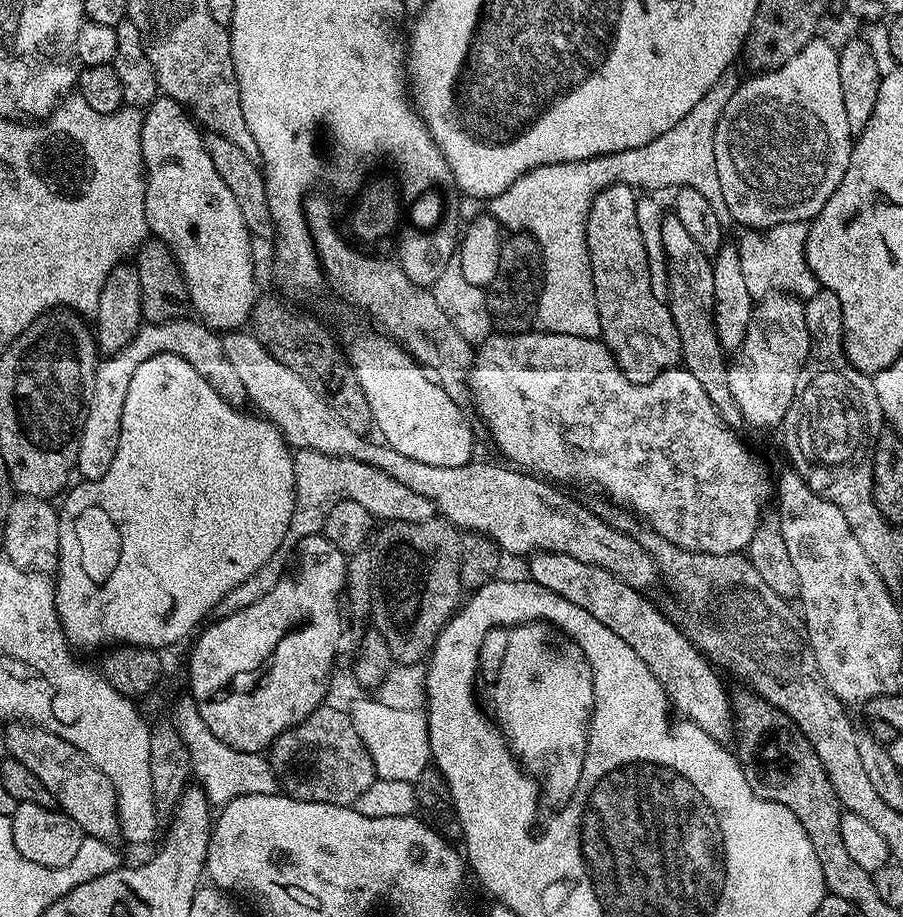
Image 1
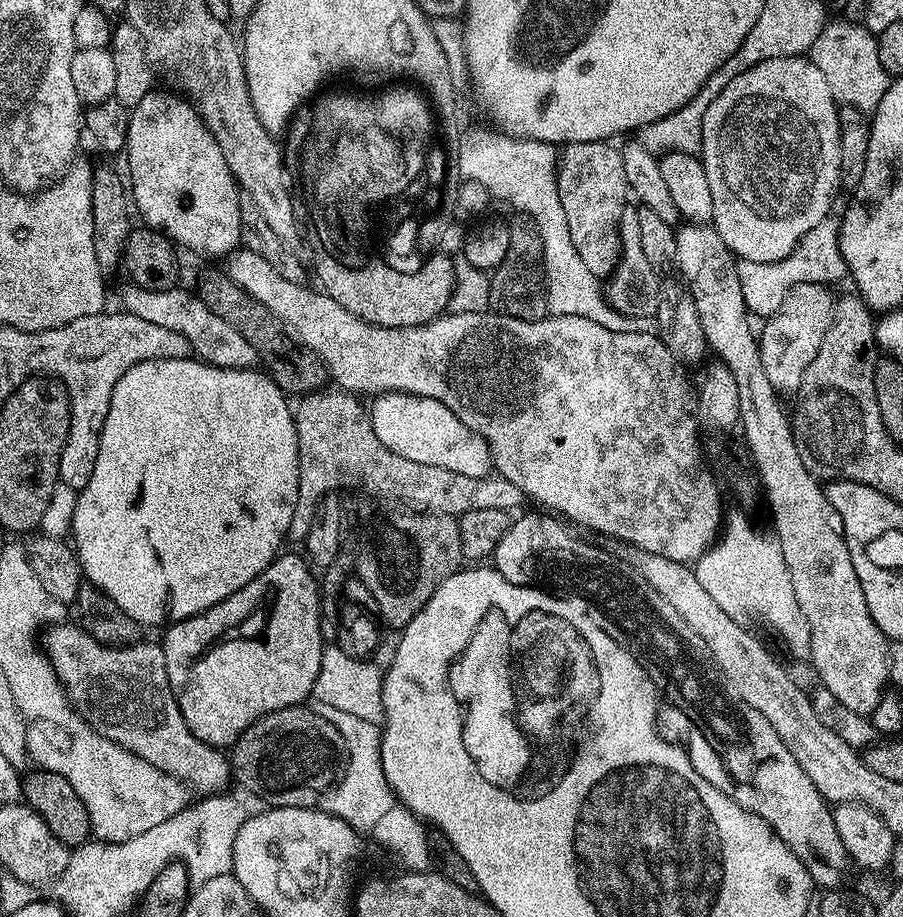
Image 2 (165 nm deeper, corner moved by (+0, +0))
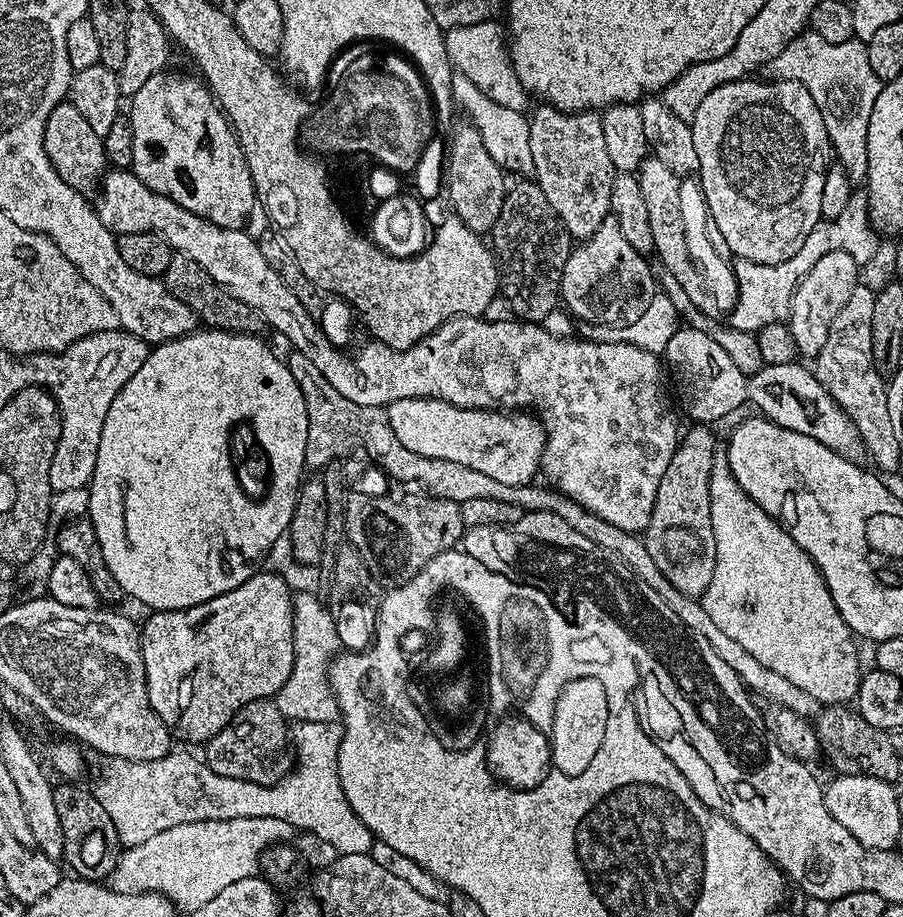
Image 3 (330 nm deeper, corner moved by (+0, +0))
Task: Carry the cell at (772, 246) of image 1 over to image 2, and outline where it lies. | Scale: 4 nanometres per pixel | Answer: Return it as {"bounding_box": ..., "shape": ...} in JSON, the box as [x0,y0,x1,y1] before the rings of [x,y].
{"bounding_box":[737,214,848,318],"shape":[[[830,214],[814,230],[810,230],[794,246],[794,250],[778,262],[763,264],[740,260],[737,263],[738,278],[742,282],[742,298],[753,317],[767,318],[780,311],[786,294],[795,284],[822,284],[833,286],[840,279],[848,276],[848,267],[842,258],[840,249],[840,222]]]}

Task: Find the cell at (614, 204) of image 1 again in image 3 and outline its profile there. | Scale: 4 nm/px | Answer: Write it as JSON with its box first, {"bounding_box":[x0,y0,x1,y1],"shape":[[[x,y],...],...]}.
{"bounding_box":[530,103,614,241],"shape":[[[541,103],[536,113],[531,113],[530,154],[534,154],[534,180],[539,184],[546,202],[554,206],[564,229],[572,235],[573,241],[588,240],[598,226],[611,213],[611,188],[614,169],[610,162],[610,150],[606,150],[606,137],[602,134],[602,122],[595,111],[564,112],[550,104]]]}

